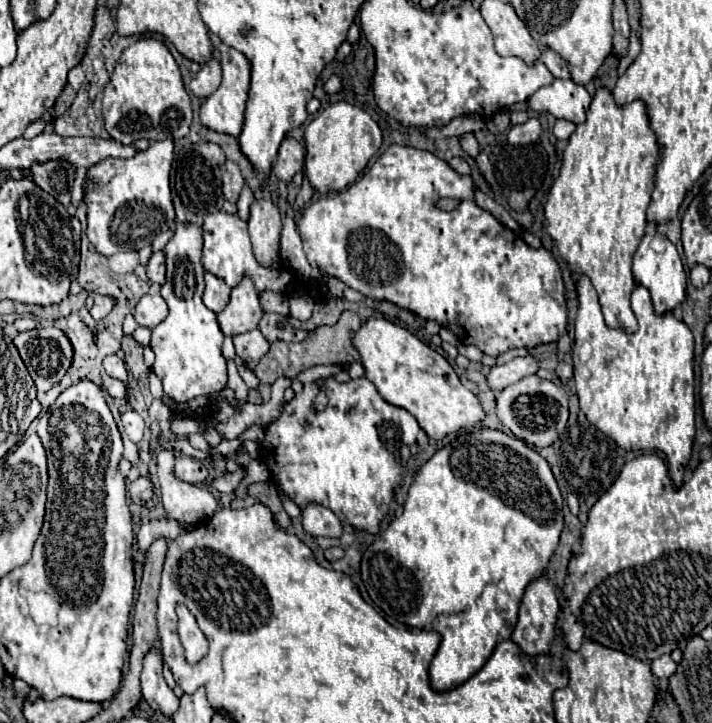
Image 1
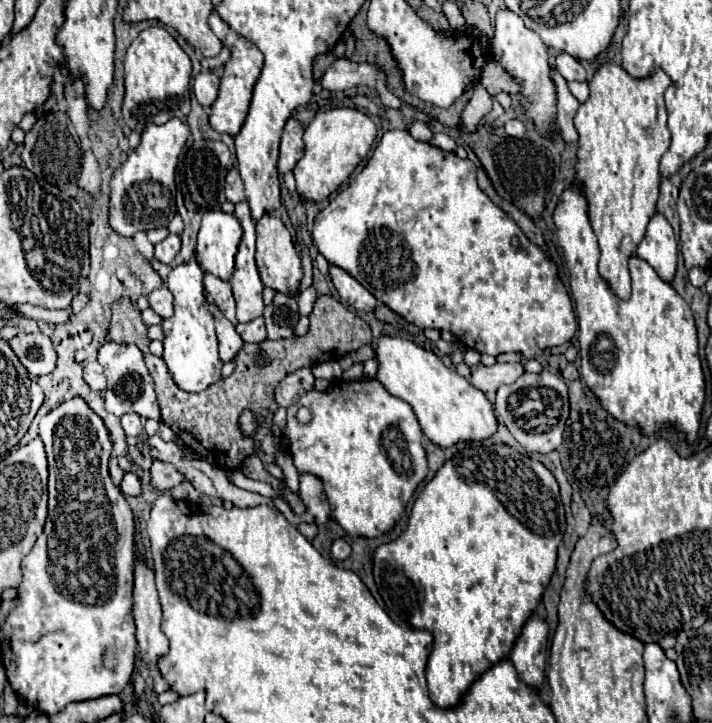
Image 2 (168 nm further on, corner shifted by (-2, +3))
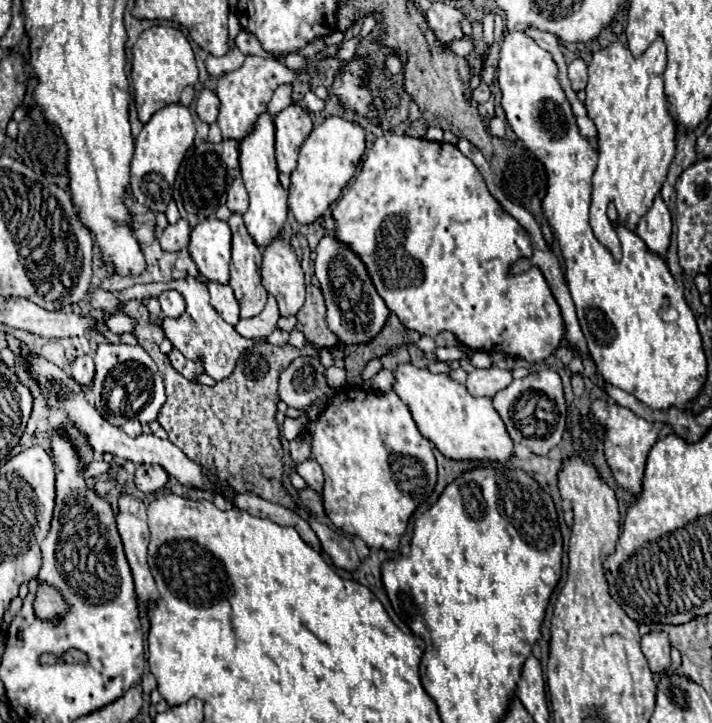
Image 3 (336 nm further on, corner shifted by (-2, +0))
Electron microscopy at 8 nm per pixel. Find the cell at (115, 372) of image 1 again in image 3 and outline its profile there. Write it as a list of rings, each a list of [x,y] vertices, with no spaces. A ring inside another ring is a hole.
[[[100,343],[94,355],[96,375],[92,383],[92,393],[96,397],[96,411],[116,425],[122,427],[128,419],[138,419],[140,423],[152,423],[158,417],[160,407],[166,401],[164,381],[154,363],[154,359],[140,345],[112,345]]]

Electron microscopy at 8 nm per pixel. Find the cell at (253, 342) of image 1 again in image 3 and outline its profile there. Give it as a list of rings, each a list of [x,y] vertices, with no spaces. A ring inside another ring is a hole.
[[[270,295],[262,313],[258,313],[256,317],[250,317],[250,319],[240,319],[240,323],[236,325],[236,331],[248,339],[264,339],[276,329],[278,317],[280,317],[278,315],[278,303]]]

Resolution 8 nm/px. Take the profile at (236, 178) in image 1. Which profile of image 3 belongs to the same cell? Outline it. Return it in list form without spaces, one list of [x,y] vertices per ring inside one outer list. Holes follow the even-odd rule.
[[[234,179],[234,183],[228,189],[228,209],[232,213],[244,213],[248,209],[248,193],[242,183],[242,179]]]

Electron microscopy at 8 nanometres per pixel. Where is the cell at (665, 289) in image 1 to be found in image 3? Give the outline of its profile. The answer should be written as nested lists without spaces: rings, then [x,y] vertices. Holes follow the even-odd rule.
[[[656,197],[652,207],[646,211],[646,215],[640,219],[636,233],[644,239],[650,251],[658,255],[666,255],[670,245],[670,233],[672,233],[672,221],[666,203],[662,197]]]

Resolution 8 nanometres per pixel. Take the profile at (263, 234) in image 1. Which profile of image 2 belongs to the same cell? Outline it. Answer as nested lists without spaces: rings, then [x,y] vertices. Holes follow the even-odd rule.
[[[264,214],[256,222],[256,264],[258,264],[258,272],[260,272],[264,286],[270,286],[278,292],[296,292],[296,288],[302,280],[300,258],[294,250],[290,230],[274,214]]]

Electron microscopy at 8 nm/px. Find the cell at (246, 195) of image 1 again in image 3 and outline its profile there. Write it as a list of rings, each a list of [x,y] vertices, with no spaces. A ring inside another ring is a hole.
[[[232,213],[228,219],[232,231],[232,263],[230,263],[230,287],[240,303],[240,317],[254,317],[264,309],[266,289],[260,277],[262,253],[254,239],[248,235],[242,215]]]

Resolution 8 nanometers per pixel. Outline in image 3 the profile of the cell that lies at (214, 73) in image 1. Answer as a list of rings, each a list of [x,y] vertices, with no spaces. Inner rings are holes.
[[[202,89],[202,93],[200,93],[198,99],[196,99],[196,115],[198,115],[204,123],[212,125],[212,123],[216,121],[218,107],[220,107],[220,101],[218,101],[216,93],[210,91],[210,89]]]

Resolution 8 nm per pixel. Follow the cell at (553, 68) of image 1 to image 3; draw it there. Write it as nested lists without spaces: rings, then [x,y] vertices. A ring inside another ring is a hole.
[[[574,59],[568,65],[568,79],[570,79],[574,91],[582,91],[586,87],[588,75],[586,75],[586,63],[582,59]]]

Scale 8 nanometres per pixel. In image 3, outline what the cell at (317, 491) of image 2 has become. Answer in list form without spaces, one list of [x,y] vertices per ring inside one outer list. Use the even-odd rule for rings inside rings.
[[[306,459],[304,463],[300,463],[296,467],[296,471],[308,483],[310,489],[322,491],[322,487],[324,487],[324,473],[322,473],[322,467],[314,459]]]

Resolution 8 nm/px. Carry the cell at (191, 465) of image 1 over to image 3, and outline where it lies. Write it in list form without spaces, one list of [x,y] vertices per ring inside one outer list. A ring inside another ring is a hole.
[[[140,465],[136,469],[136,487],[144,493],[154,493],[158,489],[162,489],[168,481],[168,473],[162,467],[156,465]]]

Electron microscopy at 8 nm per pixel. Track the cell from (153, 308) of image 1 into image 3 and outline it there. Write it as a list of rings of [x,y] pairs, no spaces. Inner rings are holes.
[[[164,291],[160,297],[160,305],[166,317],[180,317],[184,313],[184,297],[178,291]]]

